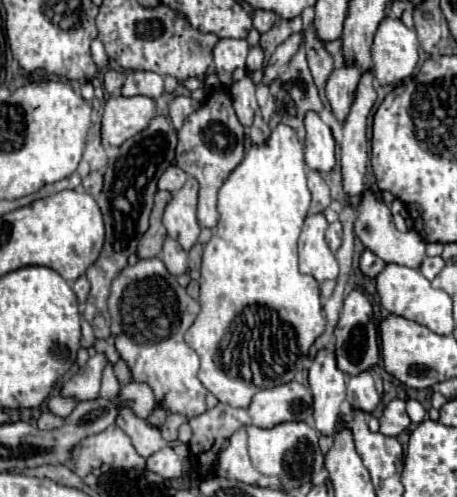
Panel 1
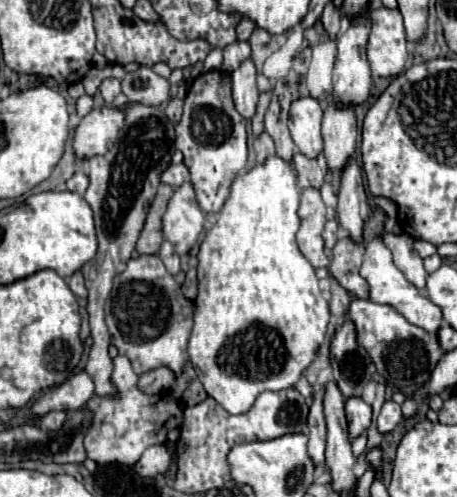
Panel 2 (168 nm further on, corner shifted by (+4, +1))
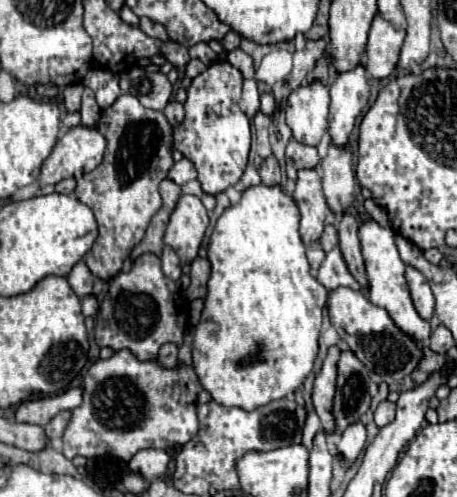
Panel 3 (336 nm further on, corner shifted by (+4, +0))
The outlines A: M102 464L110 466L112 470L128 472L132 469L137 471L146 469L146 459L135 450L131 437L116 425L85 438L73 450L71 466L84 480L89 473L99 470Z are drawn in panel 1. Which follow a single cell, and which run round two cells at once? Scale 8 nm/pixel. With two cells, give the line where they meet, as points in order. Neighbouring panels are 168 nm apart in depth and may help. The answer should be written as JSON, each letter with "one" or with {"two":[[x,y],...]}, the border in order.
{"A":"one"}

